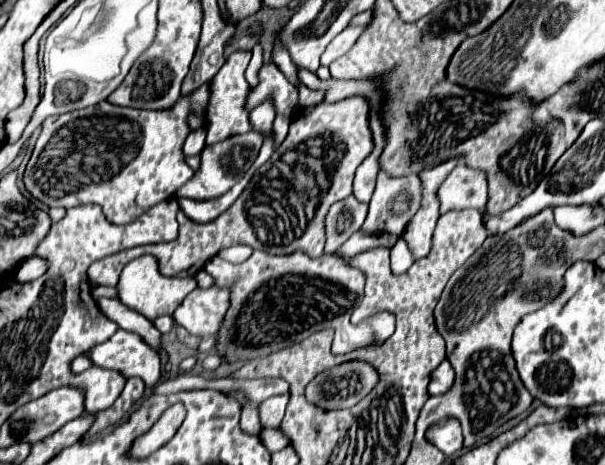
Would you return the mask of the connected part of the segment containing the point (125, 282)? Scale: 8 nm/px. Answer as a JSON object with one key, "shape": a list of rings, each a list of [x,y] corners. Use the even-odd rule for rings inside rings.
{"shape":[[[145,255],[145,257],[137,257],[137,259],[133,259],[131,263],[125,265],[117,287],[119,287],[121,303],[125,303],[133,311],[145,315],[147,319],[155,319],[159,315],[173,315],[175,307],[185,299],[187,293],[191,293],[197,287],[197,283],[195,283],[193,277],[179,279],[179,277],[163,277],[163,275],[159,275],[155,257]]]}

